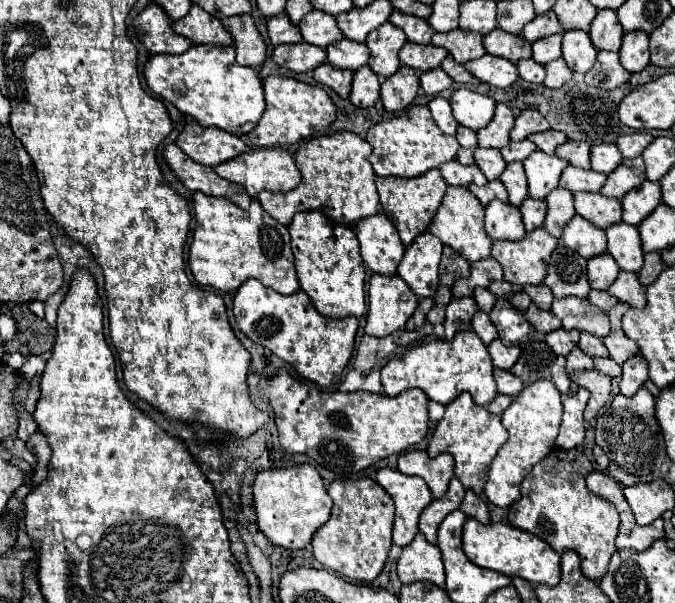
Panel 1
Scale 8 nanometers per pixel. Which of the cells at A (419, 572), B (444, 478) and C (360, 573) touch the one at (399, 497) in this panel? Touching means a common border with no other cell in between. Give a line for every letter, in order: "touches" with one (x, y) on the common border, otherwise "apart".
A: touches (412, 540)
B: touches (420, 477)
C: touches (393, 504)

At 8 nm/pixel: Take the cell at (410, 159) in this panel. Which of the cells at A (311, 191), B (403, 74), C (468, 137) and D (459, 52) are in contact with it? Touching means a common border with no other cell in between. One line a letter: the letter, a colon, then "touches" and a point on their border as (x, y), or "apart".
A: touches (369, 155)
B: touches (401, 110)
C: touches (457, 141)
D: apart

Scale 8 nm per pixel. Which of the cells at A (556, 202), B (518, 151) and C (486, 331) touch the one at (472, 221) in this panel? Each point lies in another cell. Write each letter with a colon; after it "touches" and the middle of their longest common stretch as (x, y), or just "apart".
A: apart
B: apart
C: apart

